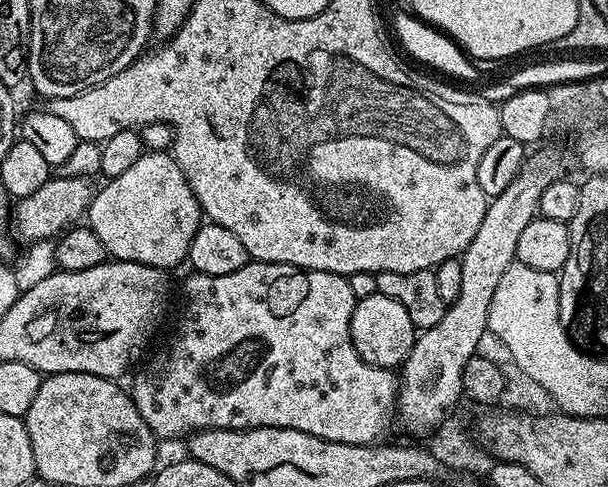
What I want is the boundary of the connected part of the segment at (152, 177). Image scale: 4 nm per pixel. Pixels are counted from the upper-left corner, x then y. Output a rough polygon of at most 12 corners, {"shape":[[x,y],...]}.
{"shape":[[147,151],[92,194],[112,260],[186,260],[201,212],[174,154]]}

